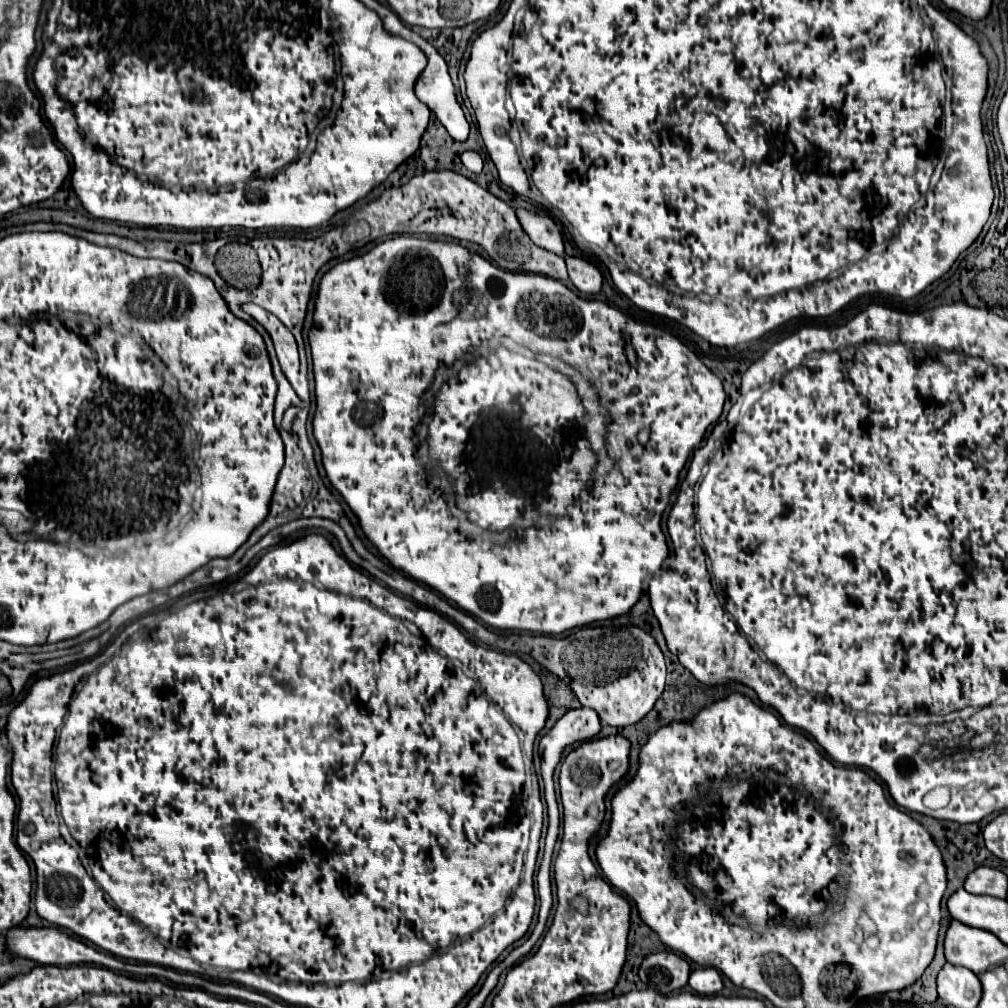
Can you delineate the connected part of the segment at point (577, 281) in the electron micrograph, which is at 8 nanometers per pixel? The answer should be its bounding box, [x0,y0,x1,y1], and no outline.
[567,256,601,294]

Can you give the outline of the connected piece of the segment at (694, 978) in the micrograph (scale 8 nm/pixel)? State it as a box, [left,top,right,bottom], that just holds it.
[689,968,723,994]

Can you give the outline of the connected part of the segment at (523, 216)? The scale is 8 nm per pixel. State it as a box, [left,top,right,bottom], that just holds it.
[515,208,563,254]

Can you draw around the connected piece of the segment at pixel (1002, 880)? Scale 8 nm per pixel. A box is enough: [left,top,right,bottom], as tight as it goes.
[965,866,1007,898]

